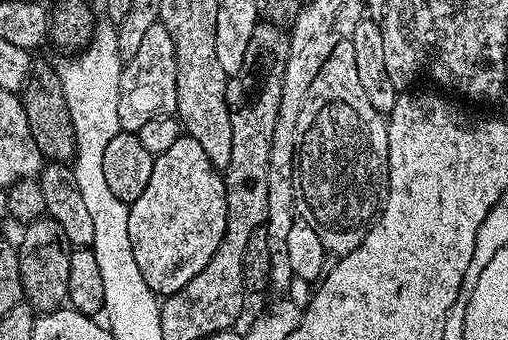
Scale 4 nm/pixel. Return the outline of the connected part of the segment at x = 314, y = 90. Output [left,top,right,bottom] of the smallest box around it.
[295,40,389,256]

